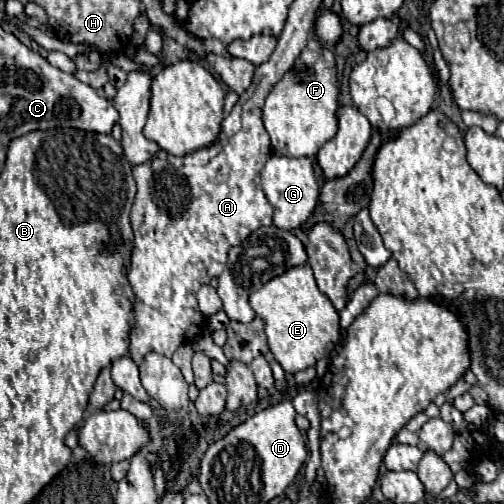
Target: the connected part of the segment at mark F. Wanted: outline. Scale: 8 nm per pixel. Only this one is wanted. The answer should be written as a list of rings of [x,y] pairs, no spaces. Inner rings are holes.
[[[316,38],[308,40],[306,48],[298,58],[298,68],[300,70],[288,70],[284,78],[272,88],[264,104],[262,120],[272,138],[274,154],[288,158],[314,158],[320,146],[324,146],[324,142],[328,142],[338,130],[338,70],[332,50],[322,46]]]

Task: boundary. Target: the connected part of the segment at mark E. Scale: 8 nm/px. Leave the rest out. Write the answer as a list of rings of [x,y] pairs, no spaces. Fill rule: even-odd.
[[[310,266],[290,268],[282,276],[272,278],[250,296],[254,312],[262,318],[268,336],[268,346],[280,366],[288,372],[300,372],[316,366],[318,360],[328,356],[340,342],[338,312],[332,302],[318,290]]]

